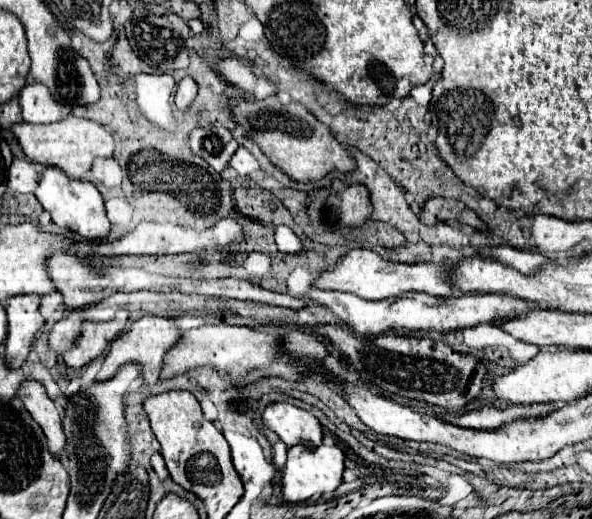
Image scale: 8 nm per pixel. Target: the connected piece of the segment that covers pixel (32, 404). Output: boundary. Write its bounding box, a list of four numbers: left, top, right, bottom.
[18,381,64,463]

